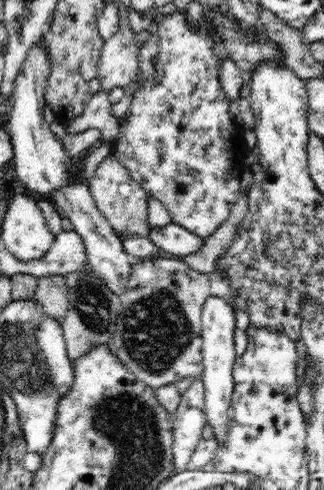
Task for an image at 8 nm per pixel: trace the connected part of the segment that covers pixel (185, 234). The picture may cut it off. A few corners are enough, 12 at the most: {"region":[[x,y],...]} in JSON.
{"region":[[172,221],[146,237],[170,257],[189,255],[201,237]]}

